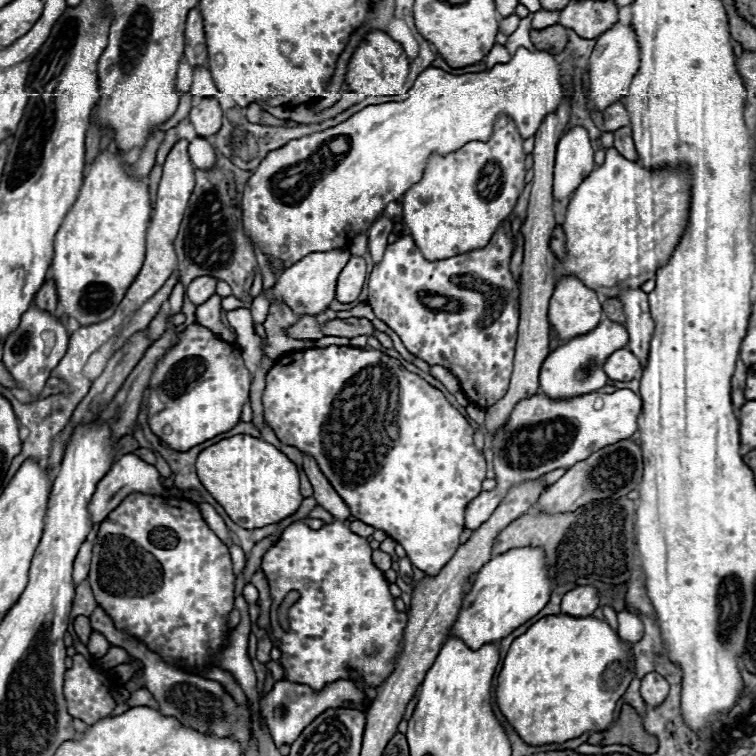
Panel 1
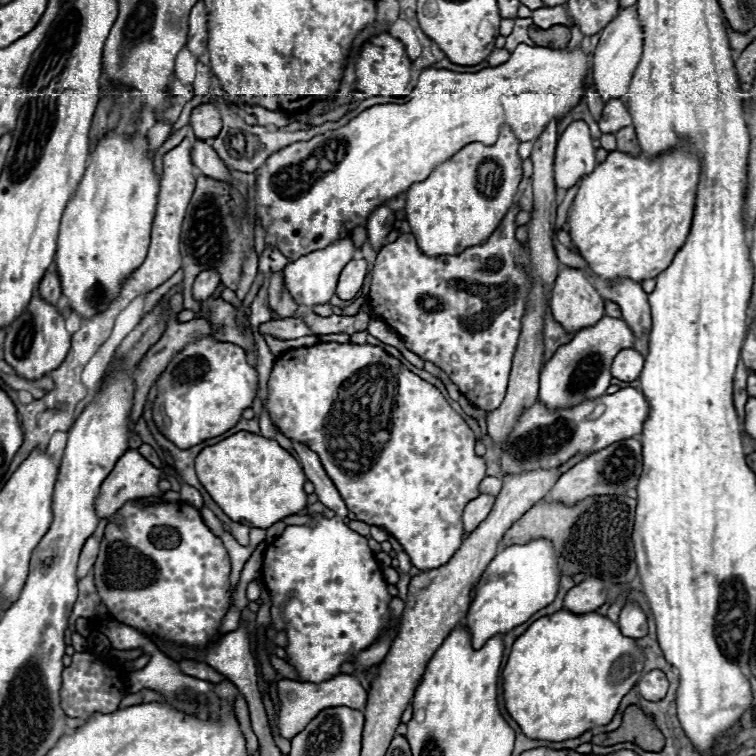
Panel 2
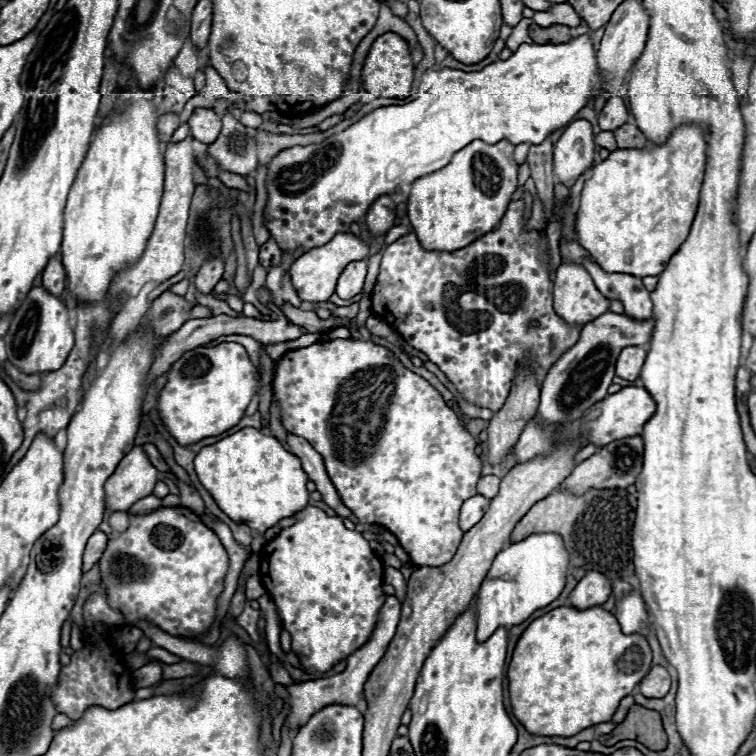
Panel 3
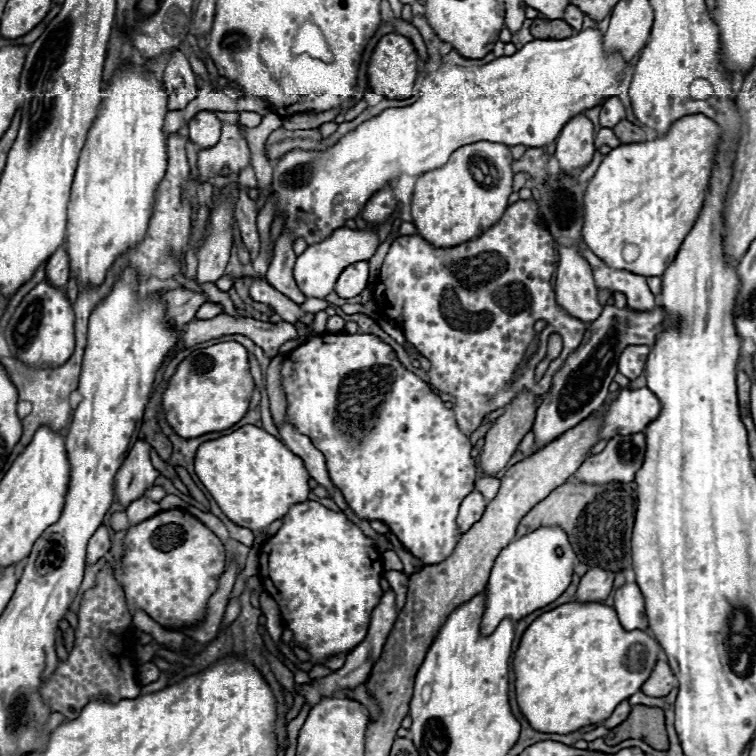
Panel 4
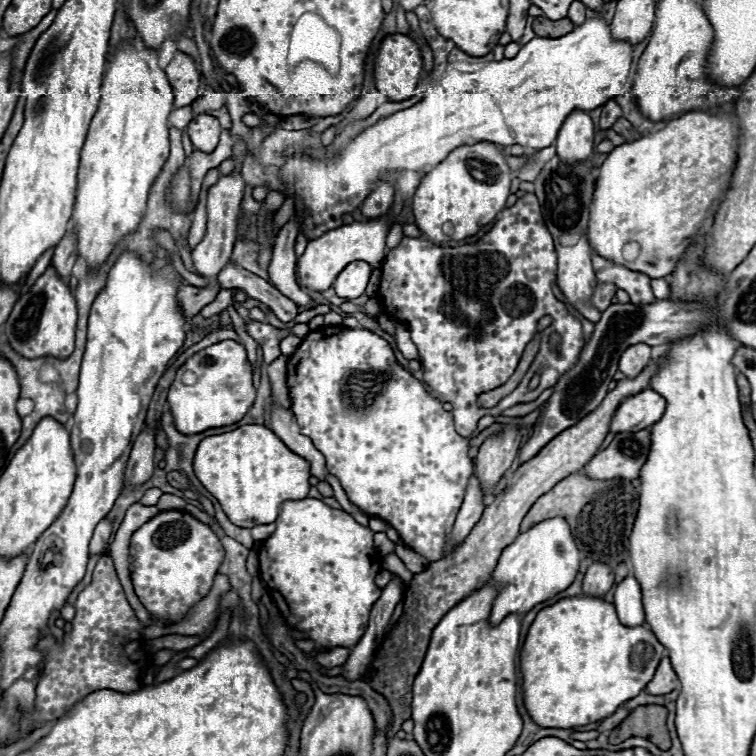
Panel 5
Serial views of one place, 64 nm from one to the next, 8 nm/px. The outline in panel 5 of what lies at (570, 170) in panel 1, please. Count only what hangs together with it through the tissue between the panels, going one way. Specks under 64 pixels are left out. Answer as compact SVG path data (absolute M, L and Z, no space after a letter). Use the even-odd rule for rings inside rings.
M574 110L568 114L558 132L556 148L562 162L586 160L594 152L594 124L588 112Z

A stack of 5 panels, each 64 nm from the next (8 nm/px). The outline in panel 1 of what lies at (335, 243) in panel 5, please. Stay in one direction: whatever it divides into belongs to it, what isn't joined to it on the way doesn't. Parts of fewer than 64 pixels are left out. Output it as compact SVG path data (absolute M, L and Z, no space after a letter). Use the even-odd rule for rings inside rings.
M350 248L312 252L312 254L304 256L302 260L298 260L296 264L292 264L290 268L286 268L280 274L278 282L274 284L274 288L270 288L266 292L266 296L268 296L268 300L276 298L278 302L286 302L288 306L292 306L296 316L302 316L302 314L316 316L318 312L326 310L330 306L330 302L334 300L336 278L342 272L342 268L348 264L348 260L350 260Z

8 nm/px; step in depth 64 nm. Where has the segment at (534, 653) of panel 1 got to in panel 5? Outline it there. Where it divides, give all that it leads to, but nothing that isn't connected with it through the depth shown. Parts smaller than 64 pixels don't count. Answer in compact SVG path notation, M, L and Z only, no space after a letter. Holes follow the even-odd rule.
M600 596L562 598L538 612L522 646L520 668L524 676L522 688L526 708L532 720L542 728L572 728L602 720L646 688L662 656L664 646L658 642L654 632L644 626L628 628L620 624L612 602L606 602Z

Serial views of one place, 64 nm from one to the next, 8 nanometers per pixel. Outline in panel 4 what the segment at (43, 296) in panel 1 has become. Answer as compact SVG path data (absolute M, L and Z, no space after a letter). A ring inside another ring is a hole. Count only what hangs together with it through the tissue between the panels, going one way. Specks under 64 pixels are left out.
M66 242L48 258L48 262L46 262L46 278L56 288L66 286L66 282L70 278L70 256L68 256Z

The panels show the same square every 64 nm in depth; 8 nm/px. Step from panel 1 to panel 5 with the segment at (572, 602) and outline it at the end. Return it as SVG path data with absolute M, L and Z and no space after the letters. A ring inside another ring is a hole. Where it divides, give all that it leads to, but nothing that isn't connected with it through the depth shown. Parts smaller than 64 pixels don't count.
M594 562L584 574L584 596L604 596L614 584L614 570L604 562Z

